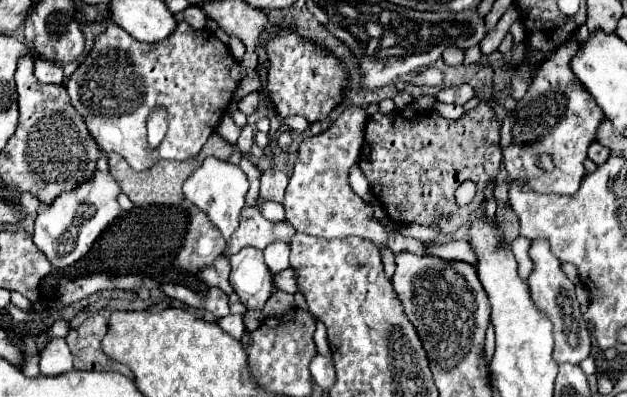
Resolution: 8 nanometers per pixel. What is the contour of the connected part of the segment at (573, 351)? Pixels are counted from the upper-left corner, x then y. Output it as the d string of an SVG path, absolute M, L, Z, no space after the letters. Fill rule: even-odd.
M543 239L533 241L533 245L529 249L529 257L535 263L535 269L527 281L531 299L533 299L535 307L541 313L545 313L549 317L549 321L553 323L553 337L555 337L553 359L559 365L563 365L563 363L579 365L591 351L591 335L589 335L589 325L583 319L583 313L579 311L579 303L575 299L575 287L561 271L561 261L555 255L551 255L547 241L543 241Z

